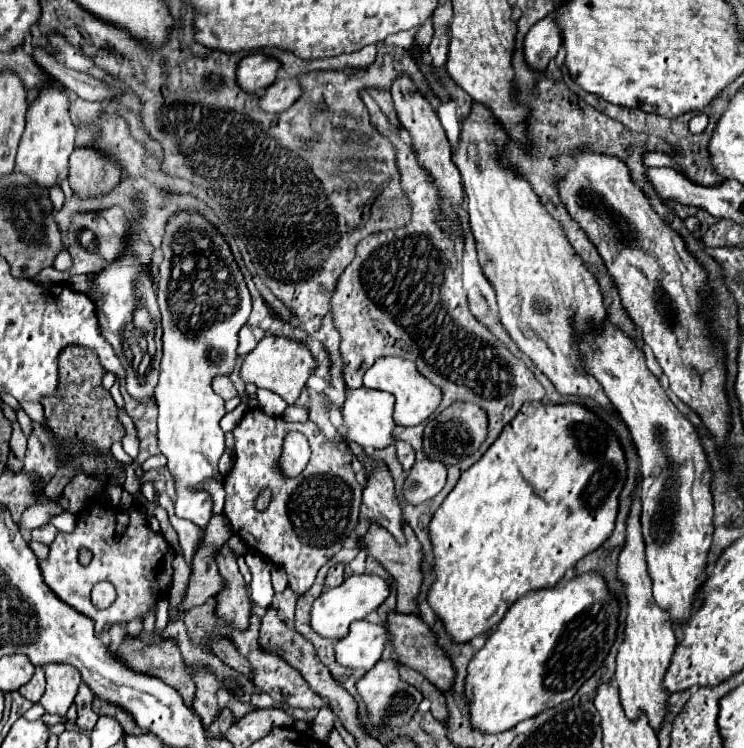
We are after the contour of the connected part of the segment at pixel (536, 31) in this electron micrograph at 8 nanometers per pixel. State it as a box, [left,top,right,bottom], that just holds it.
[524,14,562,72]

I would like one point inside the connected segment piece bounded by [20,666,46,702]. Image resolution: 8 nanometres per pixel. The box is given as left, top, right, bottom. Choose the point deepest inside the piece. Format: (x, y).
(33, 691)

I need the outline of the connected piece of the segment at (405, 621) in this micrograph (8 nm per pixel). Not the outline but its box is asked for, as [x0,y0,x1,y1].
[388,612,456,726]

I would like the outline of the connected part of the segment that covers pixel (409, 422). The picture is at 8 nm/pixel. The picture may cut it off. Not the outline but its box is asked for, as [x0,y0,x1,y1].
[364,358,442,426]

